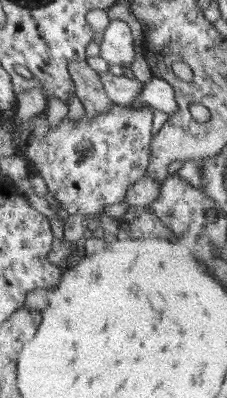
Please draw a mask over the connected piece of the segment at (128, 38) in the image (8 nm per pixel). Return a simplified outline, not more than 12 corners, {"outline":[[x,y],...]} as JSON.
{"outline":[[111,21],[96,39],[110,65],[133,64],[129,24]]}

